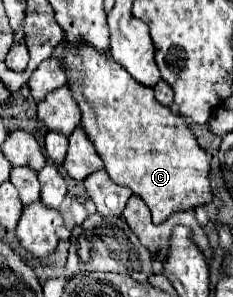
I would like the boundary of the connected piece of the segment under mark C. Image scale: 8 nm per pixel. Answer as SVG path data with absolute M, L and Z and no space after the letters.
M64 42L58 46L62 50L62 68L68 78L66 86L72 90L72 98L80 108L80 126L84 128L86 136L98 150L98 154L104 158L104 168L114 178L116 184L130 188L136 196L140 196L146 206L152 212L152 222L160 224L166 220L172 212L194 208L196 204L210 202L210 182L208 182L208 170L210 162L204 154L204 150L198 146L192 130L188 128L186 120L182 116L176 116L170 112L170 108L162 106L154 98L154 90L148 86L138 84L118 62L114 62L110 56L102 54L100 50L94 50L90 44L78 42Z

